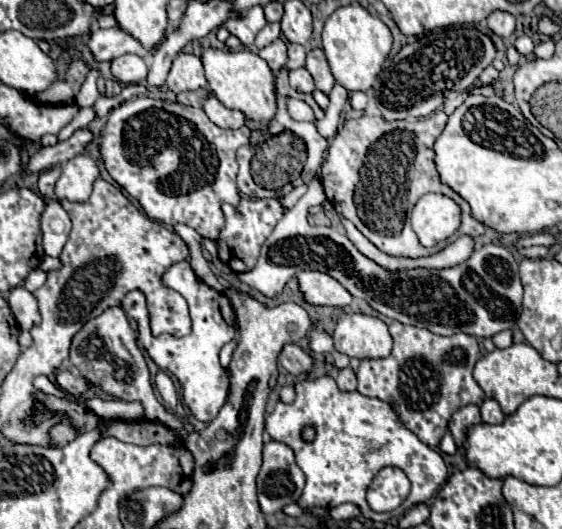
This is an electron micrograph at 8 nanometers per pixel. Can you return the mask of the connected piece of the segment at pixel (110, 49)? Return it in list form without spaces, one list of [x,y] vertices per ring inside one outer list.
[[[94,27],[92,33],[90,33],[90,39],[88,39],[88,47],[92,51],[92,57],[96,63],[102,63],[102,61],[112,61],[120,55],[126,55],[126,53],[134,53],[134,55],[140,55],[140,57],[150,57],[154,55],[156,49],[144,49],[134,37],[130,37],[128,33],[124,33],[122,29],[118,27],[110,27],[110,29],[100,29],[100,27]]]

